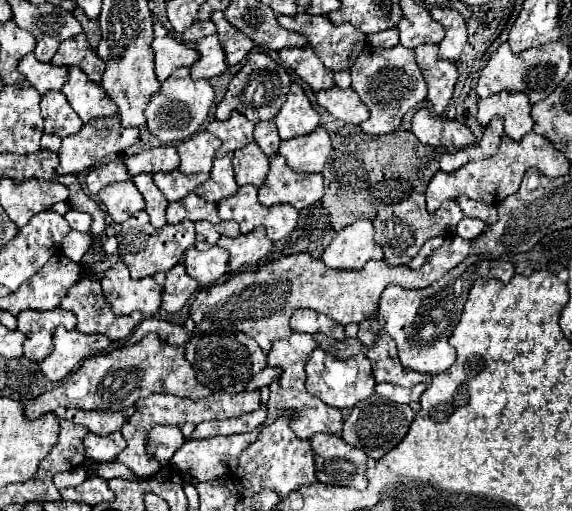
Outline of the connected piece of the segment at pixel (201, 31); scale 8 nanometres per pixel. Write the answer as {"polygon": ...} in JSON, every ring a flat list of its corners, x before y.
{"polygon":[[196,21,188,31,185,31,181,39,184,42,196,42,202,37,208,37,208,35,214,35,216,33,216,27,212,21]]}

